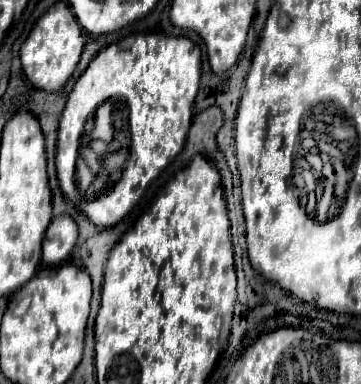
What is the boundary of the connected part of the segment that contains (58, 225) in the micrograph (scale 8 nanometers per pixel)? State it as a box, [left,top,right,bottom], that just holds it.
[43,215,77,265]

